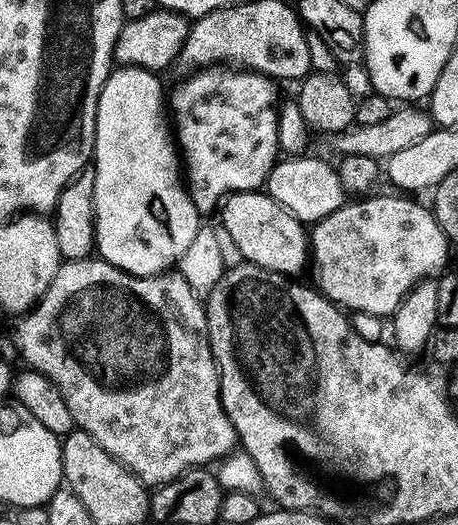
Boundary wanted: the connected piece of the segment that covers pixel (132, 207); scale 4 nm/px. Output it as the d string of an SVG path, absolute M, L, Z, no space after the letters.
M125 65L112 68L95 112L95 203L93 206L93 241L102 257L116 269L134 276L166 273L189 251L189 243L201 228L201 214L191 201L181 176L181 157L173 140L169 113L165 108L165 89L150 69Z

